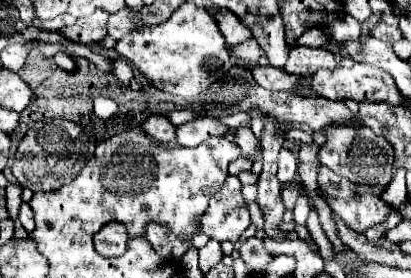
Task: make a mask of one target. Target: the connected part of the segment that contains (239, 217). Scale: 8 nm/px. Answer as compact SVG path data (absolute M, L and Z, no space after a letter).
M229 177L199 219L199 231L217 241L235 243L249 227L249 209L241 195L241 181Z

